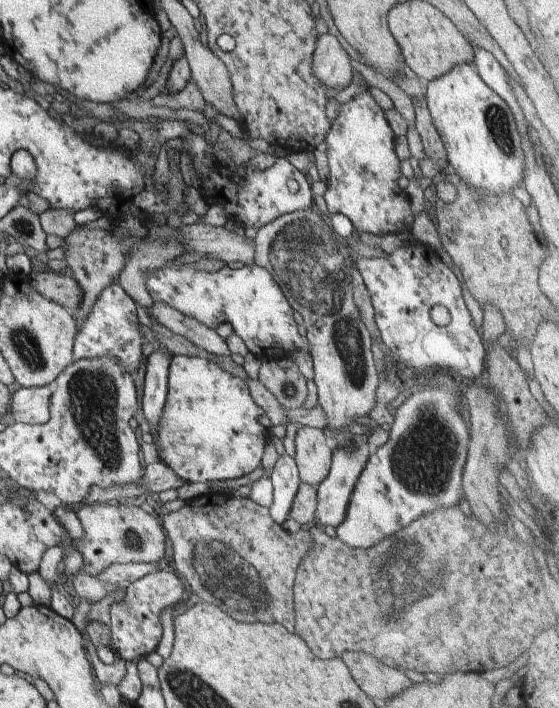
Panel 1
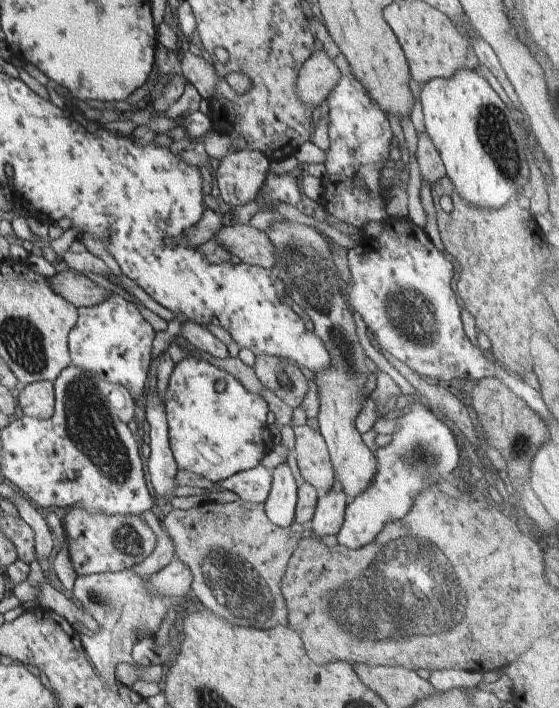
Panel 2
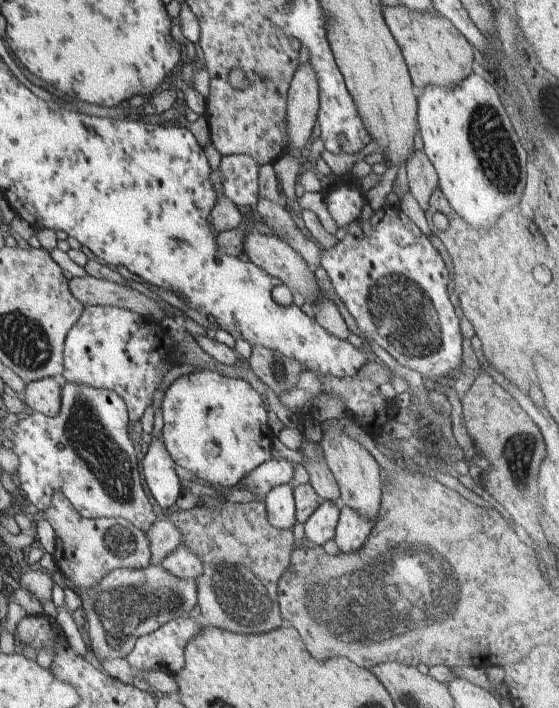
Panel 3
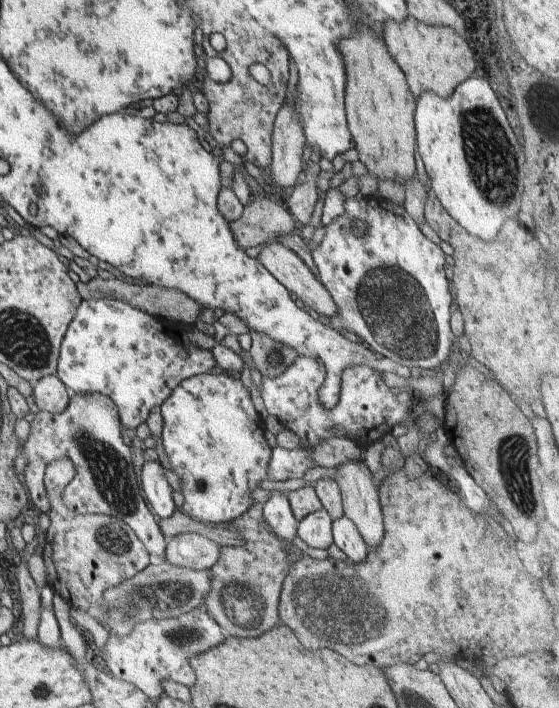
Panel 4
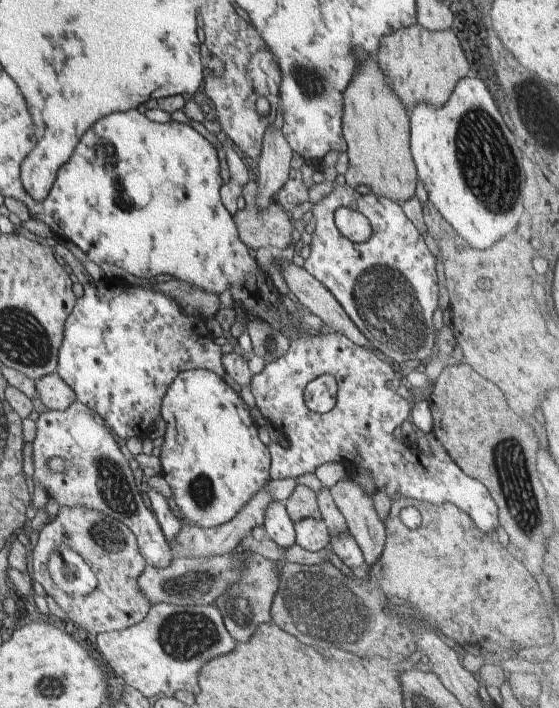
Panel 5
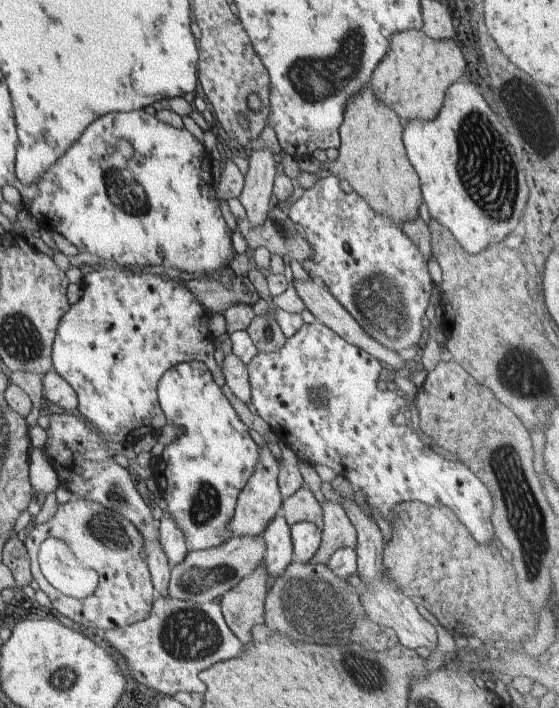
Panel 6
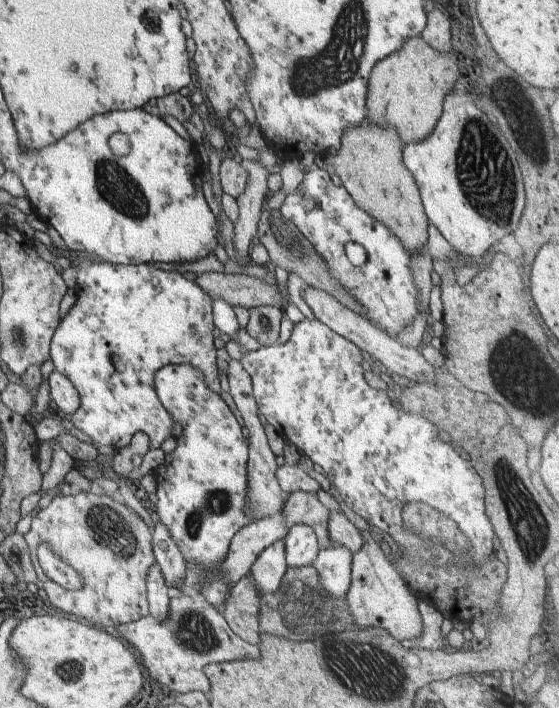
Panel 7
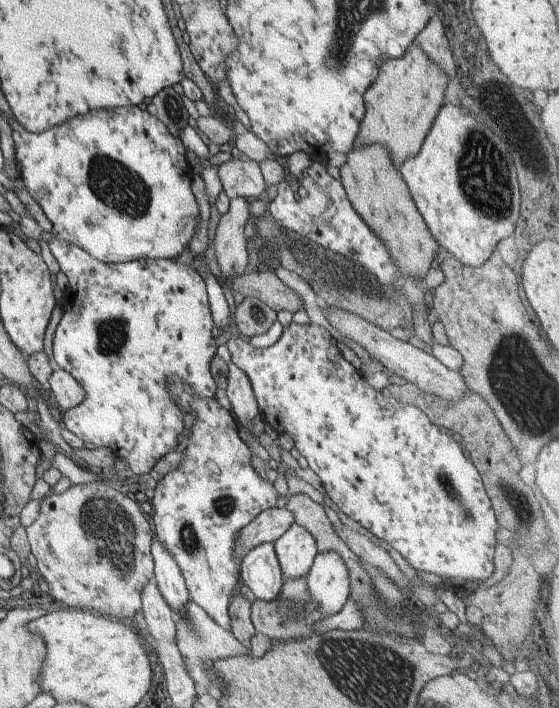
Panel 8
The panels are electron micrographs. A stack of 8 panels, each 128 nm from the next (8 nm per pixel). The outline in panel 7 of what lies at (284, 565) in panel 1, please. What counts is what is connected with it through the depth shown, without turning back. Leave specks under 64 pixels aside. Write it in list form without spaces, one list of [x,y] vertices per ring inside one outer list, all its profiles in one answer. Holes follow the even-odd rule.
[[[248,574],[234,584],[220,611],[234,634],[247,643],[258,645],[261,641],[259,635],[260,605],[258,586],[255,584],[254,577]]]

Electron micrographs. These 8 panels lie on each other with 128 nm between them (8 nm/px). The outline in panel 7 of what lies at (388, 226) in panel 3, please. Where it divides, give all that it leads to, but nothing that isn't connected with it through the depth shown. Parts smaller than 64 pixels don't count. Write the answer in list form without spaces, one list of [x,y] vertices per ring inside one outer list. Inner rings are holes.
[[[320,167],[306,171],[299,189],[286,197],[277,212],[293,222],[314,245],[328,265],[332,278],[336,278],[361,305],[363,314],[361,312],[360,315],[392,338],[397,338],[414,322],[420,313],[420,299],[410,268],[412,254],[387,226],[362,210],[343,186],[336,187],[330,179],[330,172]],[[348,242],[358,242],[366,250],[367,259],[361,266],[348,261],[344,251]]]

